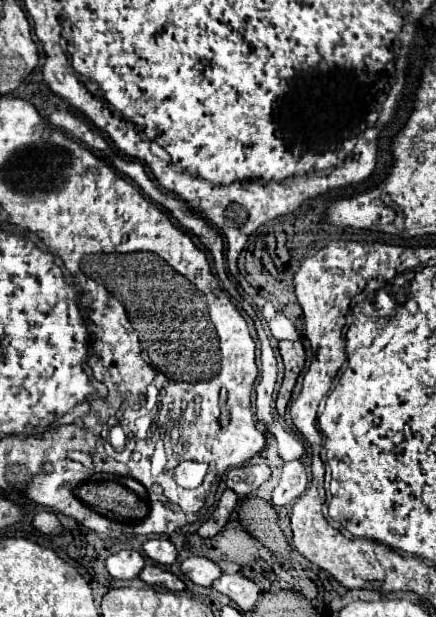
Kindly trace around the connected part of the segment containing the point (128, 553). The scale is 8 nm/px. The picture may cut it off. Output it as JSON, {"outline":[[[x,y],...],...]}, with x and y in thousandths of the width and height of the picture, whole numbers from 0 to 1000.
{"outline":[[[278,891],[245,904],[245,924],[259,937],[300,940],[314,937],[333,917],[333,904],[310,891]]]}

